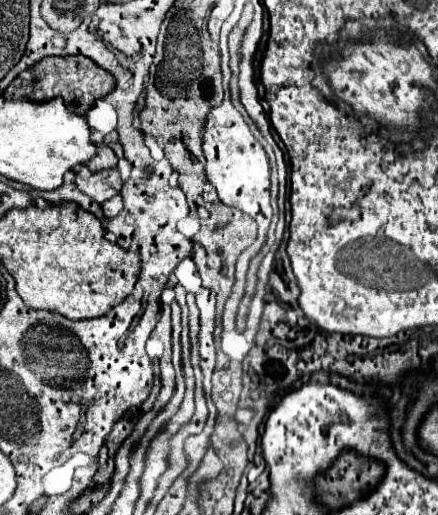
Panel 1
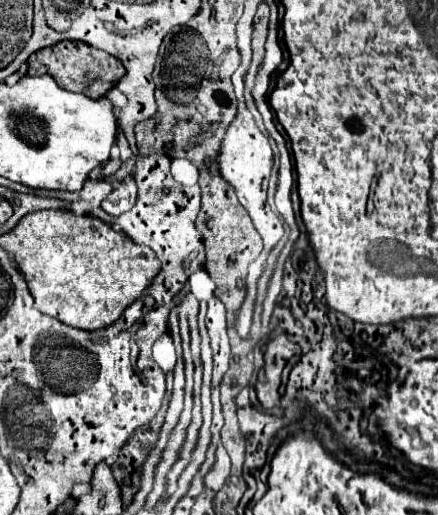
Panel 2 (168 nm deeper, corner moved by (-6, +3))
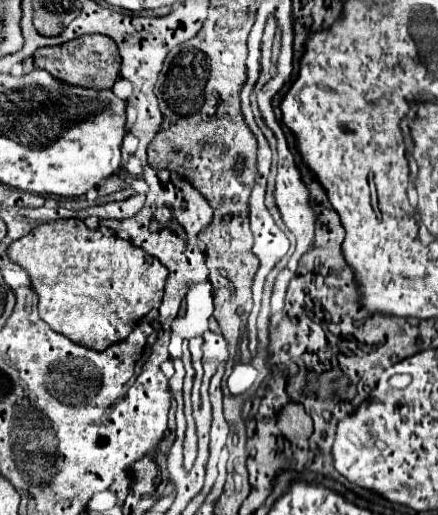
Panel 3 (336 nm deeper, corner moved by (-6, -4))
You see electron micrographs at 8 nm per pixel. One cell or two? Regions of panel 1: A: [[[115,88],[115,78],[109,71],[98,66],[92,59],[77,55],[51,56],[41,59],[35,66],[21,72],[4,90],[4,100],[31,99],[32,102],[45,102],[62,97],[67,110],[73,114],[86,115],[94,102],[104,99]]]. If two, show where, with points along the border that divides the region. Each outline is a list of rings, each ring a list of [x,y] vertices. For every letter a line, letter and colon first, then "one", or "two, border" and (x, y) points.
A: one

